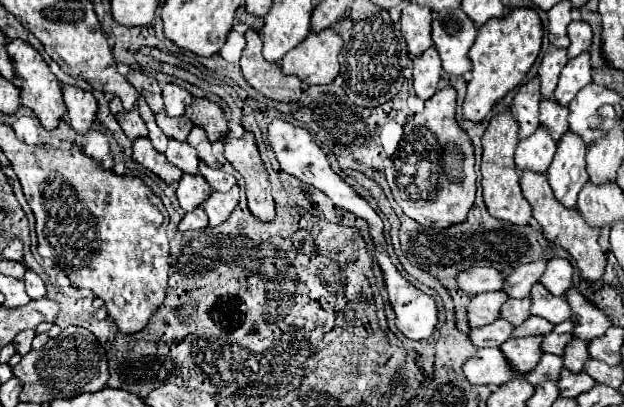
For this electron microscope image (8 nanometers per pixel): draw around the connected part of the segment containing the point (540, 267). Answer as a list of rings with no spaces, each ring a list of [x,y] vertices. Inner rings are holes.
[[[539,259],[539,261],[533,261],[533,263],[517,267],[517,271],[507,275],[507,283],[505,283],[503,291],[507,295],[511,295],[511,297],[517,297],[517,299],[527,297],[531,293],[531,287],[545,273],[545,267],[547,267],[545,259]]]

